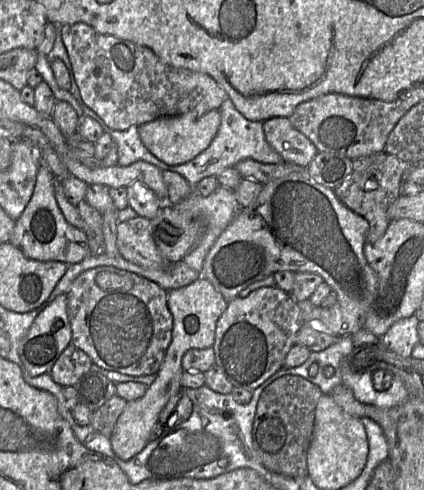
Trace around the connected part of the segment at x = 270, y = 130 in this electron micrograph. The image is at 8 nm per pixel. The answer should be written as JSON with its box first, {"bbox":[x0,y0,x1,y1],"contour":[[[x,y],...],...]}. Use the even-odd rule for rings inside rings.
{"bbox":[263,117,318,167],"contour":[[[275,117],[264,121],[263,131],[266,141],[282,157],[283,162],[307,167],[318,153],[314,144],[301,132],[295,129],[288,118]]]}

